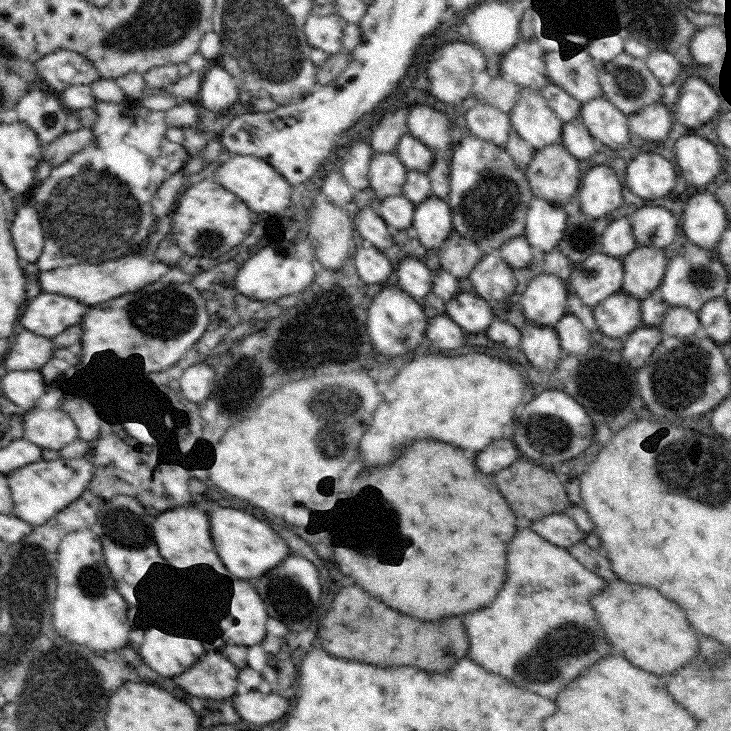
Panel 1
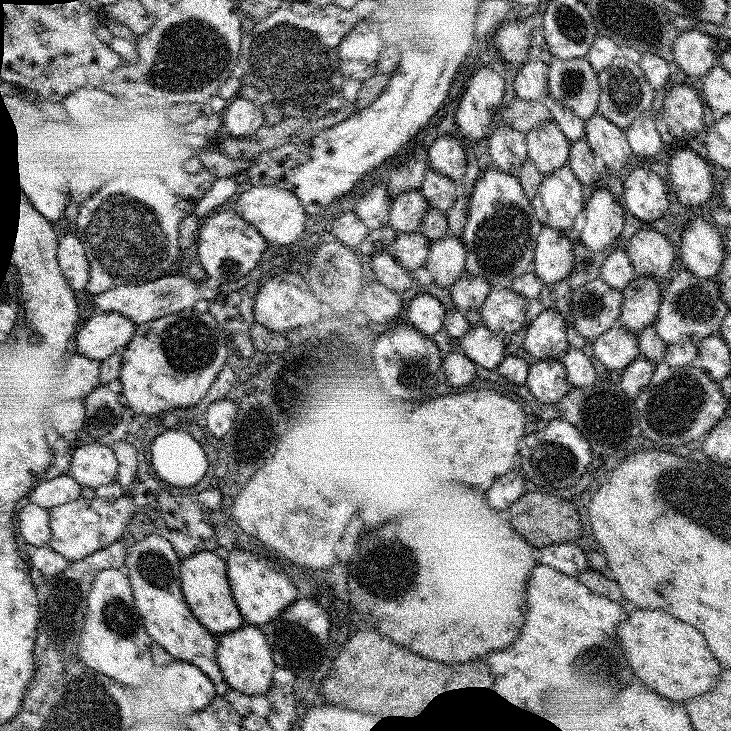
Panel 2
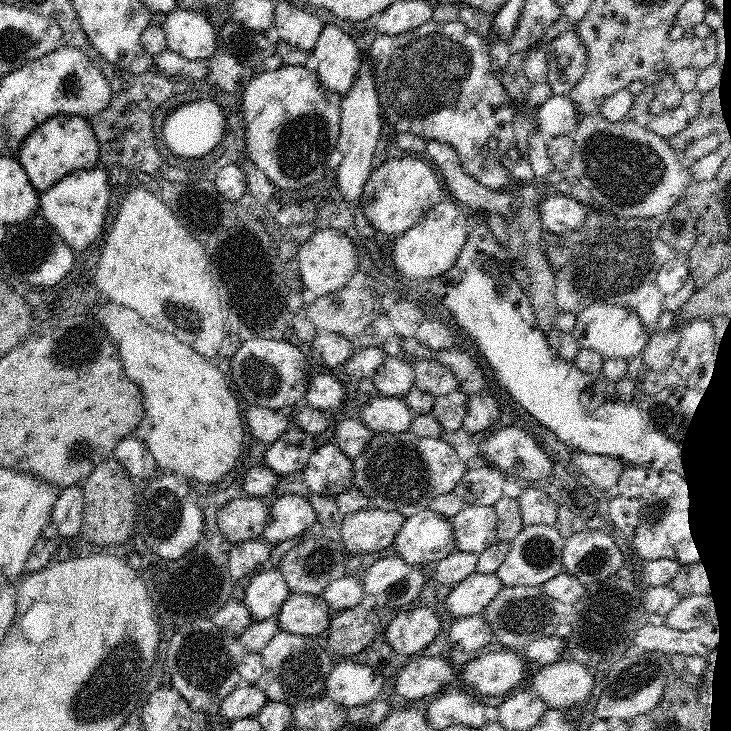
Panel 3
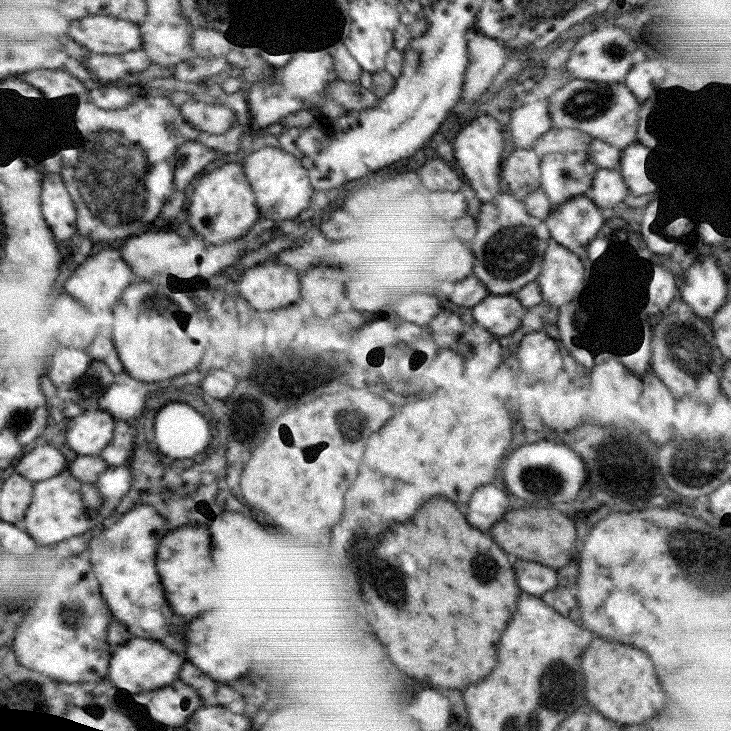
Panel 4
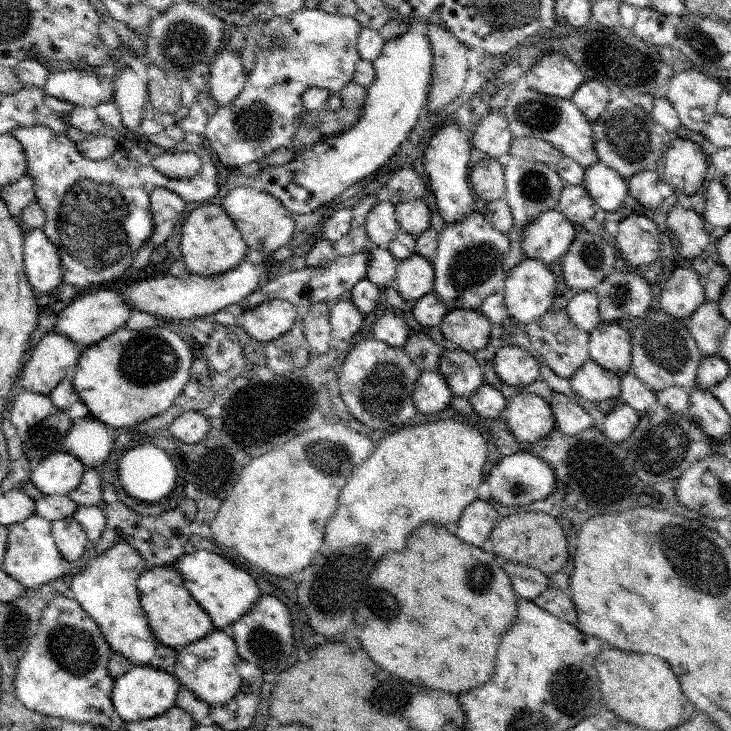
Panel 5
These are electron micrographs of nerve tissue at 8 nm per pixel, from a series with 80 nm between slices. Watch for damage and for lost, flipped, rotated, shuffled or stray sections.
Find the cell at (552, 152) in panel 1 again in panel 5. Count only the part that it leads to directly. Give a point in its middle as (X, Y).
(547, 239)

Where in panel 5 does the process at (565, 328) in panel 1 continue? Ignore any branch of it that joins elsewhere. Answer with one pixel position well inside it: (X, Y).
(569, 417)

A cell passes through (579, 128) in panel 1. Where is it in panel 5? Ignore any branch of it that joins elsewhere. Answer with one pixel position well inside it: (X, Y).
(575, 203)

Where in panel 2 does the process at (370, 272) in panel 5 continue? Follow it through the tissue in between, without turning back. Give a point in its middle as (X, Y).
(412, 249)

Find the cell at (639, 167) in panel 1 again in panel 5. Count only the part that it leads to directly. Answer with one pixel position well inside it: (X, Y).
(637, 237)

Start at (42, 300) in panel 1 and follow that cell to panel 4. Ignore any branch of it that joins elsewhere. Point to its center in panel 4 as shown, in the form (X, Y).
(100, 281)

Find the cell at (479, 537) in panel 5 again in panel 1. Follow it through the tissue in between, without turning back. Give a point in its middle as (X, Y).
(499, 455)

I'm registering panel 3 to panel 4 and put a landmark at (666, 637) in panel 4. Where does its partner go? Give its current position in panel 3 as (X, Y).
(14, 672)

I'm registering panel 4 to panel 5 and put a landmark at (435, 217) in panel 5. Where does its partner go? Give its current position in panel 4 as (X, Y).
(471, 210)

